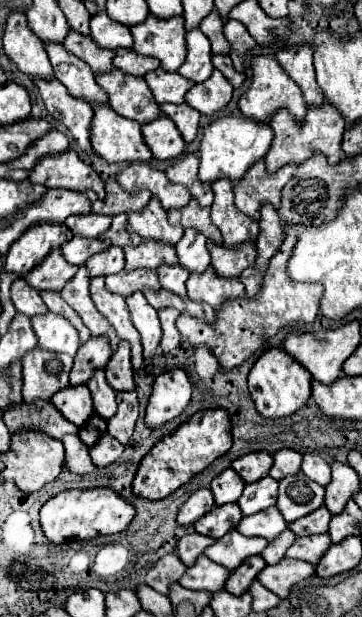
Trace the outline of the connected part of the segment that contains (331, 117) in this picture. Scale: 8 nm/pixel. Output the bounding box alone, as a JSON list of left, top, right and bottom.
[265,102,345,174]

